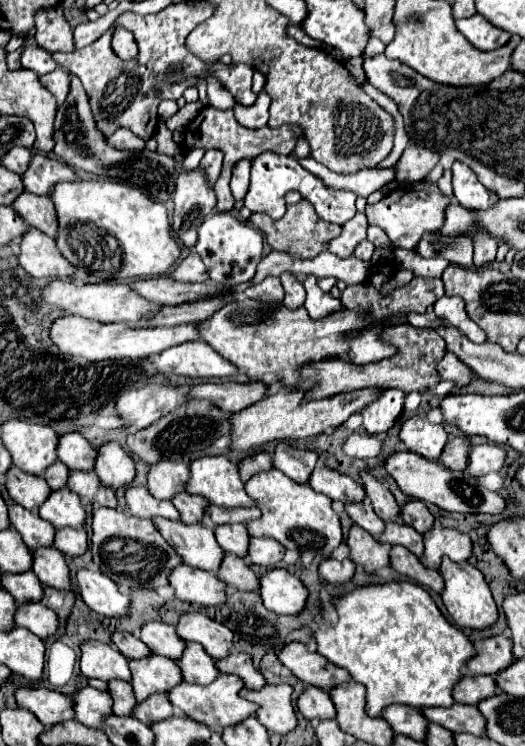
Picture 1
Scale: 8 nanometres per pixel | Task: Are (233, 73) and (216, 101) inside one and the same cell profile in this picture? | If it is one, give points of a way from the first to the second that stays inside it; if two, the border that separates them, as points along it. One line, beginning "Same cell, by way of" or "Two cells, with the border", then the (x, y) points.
Two cells, with the border (210, 74), (214, 75), (217, 81), (220, 81), (222, 86), (232, 93), (237, 103)

